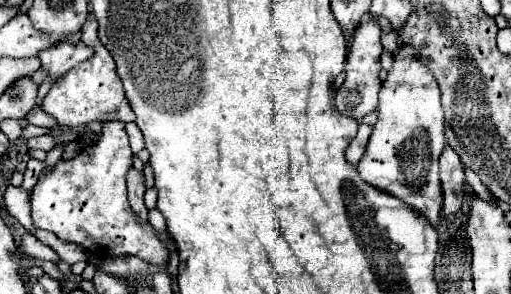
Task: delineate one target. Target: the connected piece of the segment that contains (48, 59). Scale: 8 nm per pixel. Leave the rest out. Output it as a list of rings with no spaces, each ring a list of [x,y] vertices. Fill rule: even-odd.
[[[79,42],[77,46],[57,44],[51,50],[43,50],[39,60],[41,60],[41,66],[47,68],[49,78],[61,80],[73,66],[87,60],[89,54],[93,54],[93,50],[89,50],[83,42]]]

